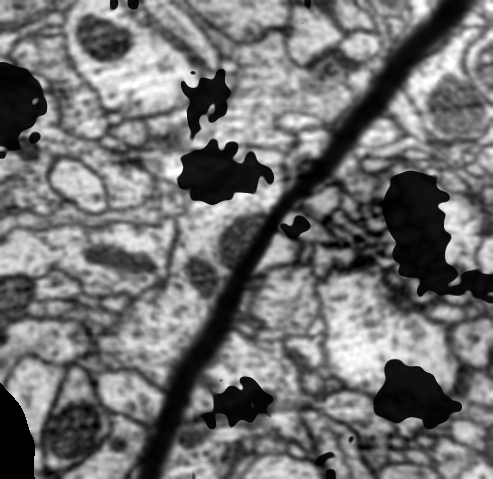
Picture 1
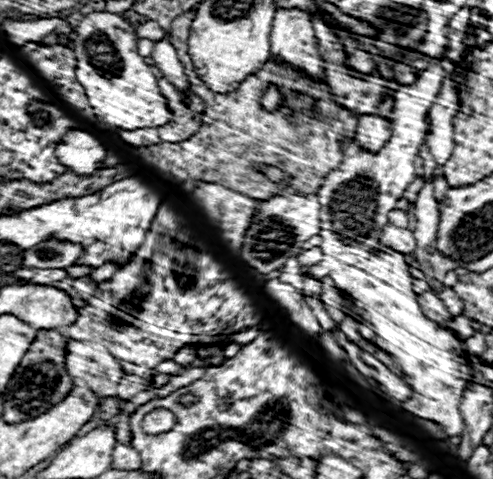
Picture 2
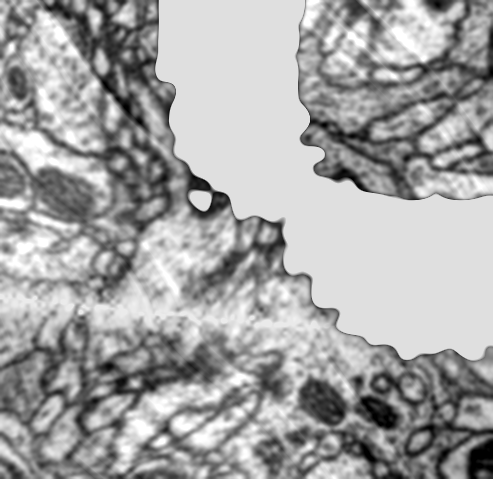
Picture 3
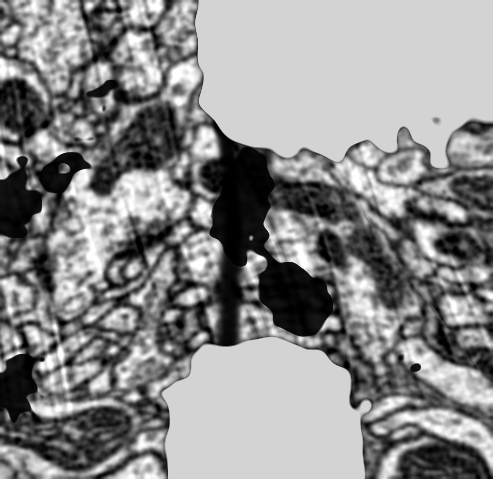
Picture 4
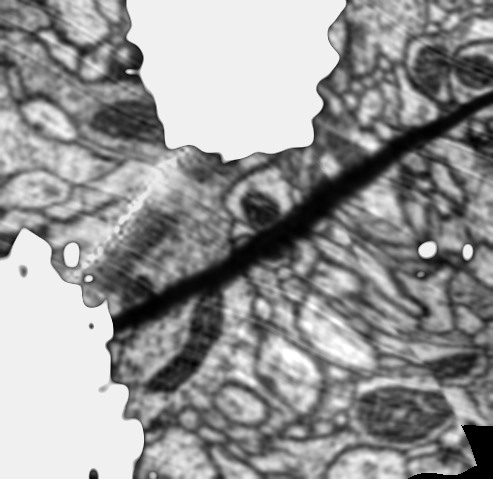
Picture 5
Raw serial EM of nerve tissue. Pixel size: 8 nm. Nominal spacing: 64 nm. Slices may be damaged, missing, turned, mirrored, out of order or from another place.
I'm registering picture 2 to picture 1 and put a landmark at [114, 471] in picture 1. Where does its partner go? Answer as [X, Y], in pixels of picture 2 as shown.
[61, 435]

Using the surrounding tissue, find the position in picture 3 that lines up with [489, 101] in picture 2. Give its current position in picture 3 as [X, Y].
[61, 70]

